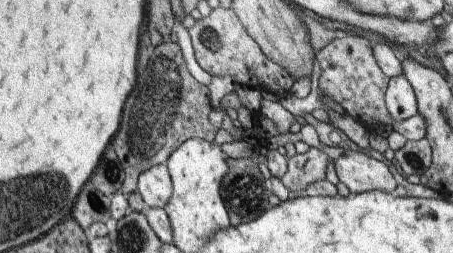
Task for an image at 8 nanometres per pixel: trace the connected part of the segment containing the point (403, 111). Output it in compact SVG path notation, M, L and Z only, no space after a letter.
M399 74L390 78L386 89L385 101L387 111L394 119L392 127L393 125L399 124L418 113L418 101L414 89L412 88L412 85L409 83L409 80L406 78L405 74Z

